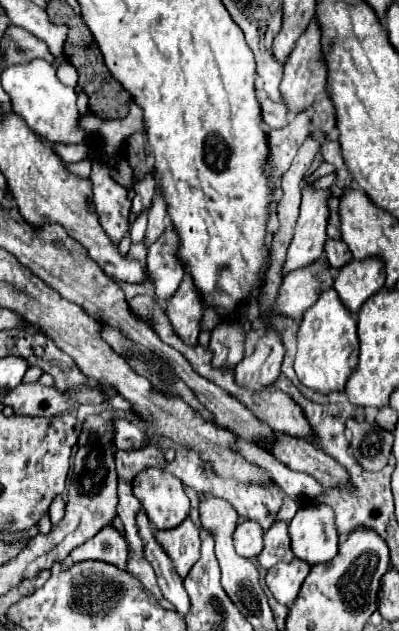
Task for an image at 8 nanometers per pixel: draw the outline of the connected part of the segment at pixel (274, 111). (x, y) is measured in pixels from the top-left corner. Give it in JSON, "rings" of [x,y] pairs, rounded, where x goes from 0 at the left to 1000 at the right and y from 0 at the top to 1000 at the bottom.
{"rings":[[[647,144],[647,157],[657,166],[657,179],[662,179],[662,195],[677,204],[707,204],[712,198],[722,198],[727,185],[722,185],[722,170],[712,163],[687,163],[672,160],[652,144]]]}

